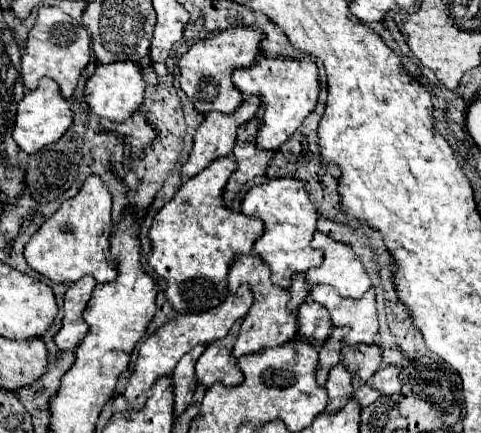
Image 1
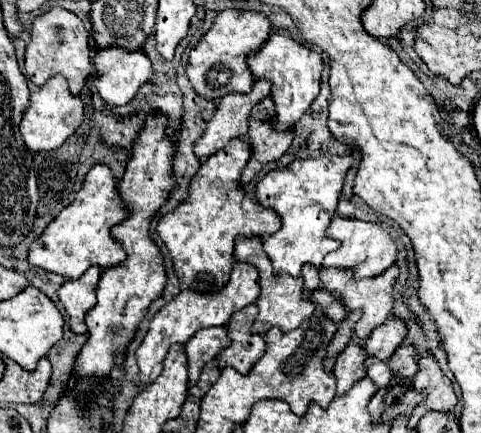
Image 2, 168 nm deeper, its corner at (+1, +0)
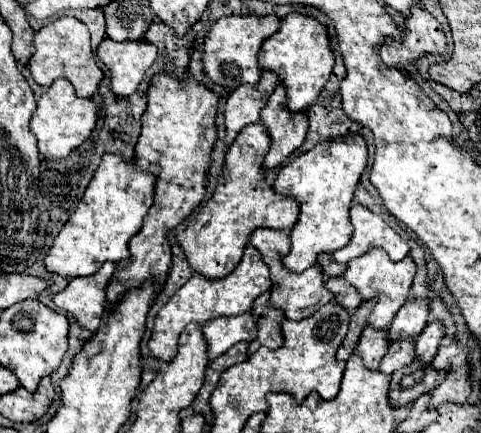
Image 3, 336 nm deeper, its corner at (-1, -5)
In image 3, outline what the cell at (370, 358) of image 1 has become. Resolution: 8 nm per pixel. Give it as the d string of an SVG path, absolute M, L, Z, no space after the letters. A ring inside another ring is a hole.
M409 299L395 315L391 329L387 331L389 341L415 339L427 325L427 301Z

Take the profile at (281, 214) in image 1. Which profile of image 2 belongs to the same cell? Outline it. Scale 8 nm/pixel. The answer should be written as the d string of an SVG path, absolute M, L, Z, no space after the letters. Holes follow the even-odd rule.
M351 156L299 158L299 160L293 160L291 166L271 170L257 184L257 200L263 206L273 208L283 220L283 226L279 232L263 238L263 248L269 254L273 268L277 272L283 270L283 272L289 272L291 276L299 276L303 264L311 262L319 268L323 258L329 252L337 250L339 242L327 236L327 228L335 216L341 188L351 164L353 164Z

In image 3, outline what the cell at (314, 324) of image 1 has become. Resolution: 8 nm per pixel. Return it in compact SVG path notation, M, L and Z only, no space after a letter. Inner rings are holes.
M349 287L349 291L345 291L345 293L337 293L337 295L335 295L335 301L337 301L341 307L345 307L345 311L355 311L355 309L361 305L361 297L359 297L359 293L355 291L355 287Z

